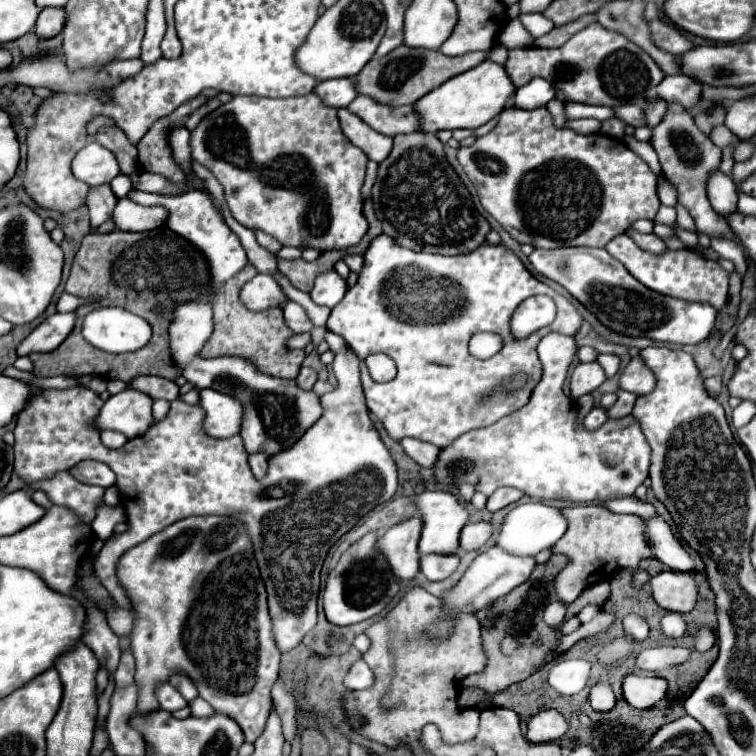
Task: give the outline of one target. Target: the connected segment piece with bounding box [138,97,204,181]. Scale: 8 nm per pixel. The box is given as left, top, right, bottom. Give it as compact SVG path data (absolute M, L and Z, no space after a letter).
M192 99L190 103L178 107L172 115L158 119L148 133L138 143L138 163L144 171L154 171L170 181L184 181L184 171L172 157L172 147L168 143L168 131L176 125L182 125L182 121L188 119L192 111L196 111L202 105L204 99Z

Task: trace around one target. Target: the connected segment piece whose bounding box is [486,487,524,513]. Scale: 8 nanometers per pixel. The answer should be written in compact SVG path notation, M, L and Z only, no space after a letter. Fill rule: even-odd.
M502 487L502 489L498 489L496 493L492 493L492 495L488 497L488 505L486 505L486 509L488 509L490 513L494 513L494 511L504 509L506 505L510 505L510 503L518 501L522 495L524 495L524 493L522 493L522 491L518 491L518 489Z

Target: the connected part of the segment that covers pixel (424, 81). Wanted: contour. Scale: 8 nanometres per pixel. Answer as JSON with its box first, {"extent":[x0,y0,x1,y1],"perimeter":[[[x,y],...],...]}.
{"extent":[356,47,488,105],"perimeter":[[[398,47],[386,57],[374,57],[362,73],[358,73],[356,79],[356,89],[360,95],[374,97],[376,101],[382,101],[386,105],[412,105],[432,89],[440,87],[444,81],[448,81],[454,75],[460,75],[482,61],[488,59],[488,51],[474,51],[466,53],[460,57],[448,57],[440,51],[428,51],[428,49],[414,49],[414,47]]]}

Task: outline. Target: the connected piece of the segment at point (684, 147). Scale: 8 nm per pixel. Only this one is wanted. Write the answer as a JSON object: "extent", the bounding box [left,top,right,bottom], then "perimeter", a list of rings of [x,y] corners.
{"extent":[650,103,738,241],"perimeter":[[[670,103],[668,111],[666,111],[666,117],[662,119],[662,123],[658,127],[654,127],[654,137],[652,137],[650,143],[658,153],[658,159],[660,159],[660,165],[662,165],[662,171],[664,171],[666,179],[670,179],[678,189],[678,201],[690,211],[690,215],[696,223],[696,229],[706,233],[708,237],[718,235],[718,237],[728,237],[728,239],[738,241],[728,231],[724,219],[712,209],[710,201],[706,197],[706,179],[708,179],[710,171],[714,171],[720,165],[722,153],[710,141],[710,137],[704,135],[696,127],[692,115],[682,105]]]}

